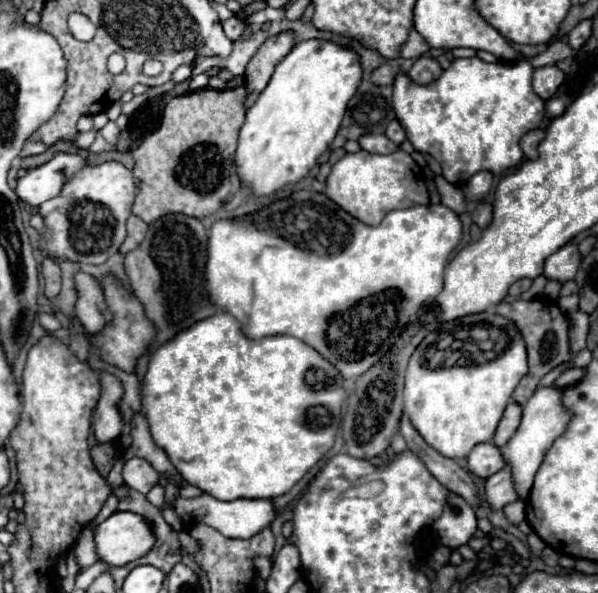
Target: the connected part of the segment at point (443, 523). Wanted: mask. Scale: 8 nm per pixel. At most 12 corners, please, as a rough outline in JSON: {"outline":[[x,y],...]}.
{"outline":[[450,493],[434,531],[458,549],[478,531],[476,513]]}

